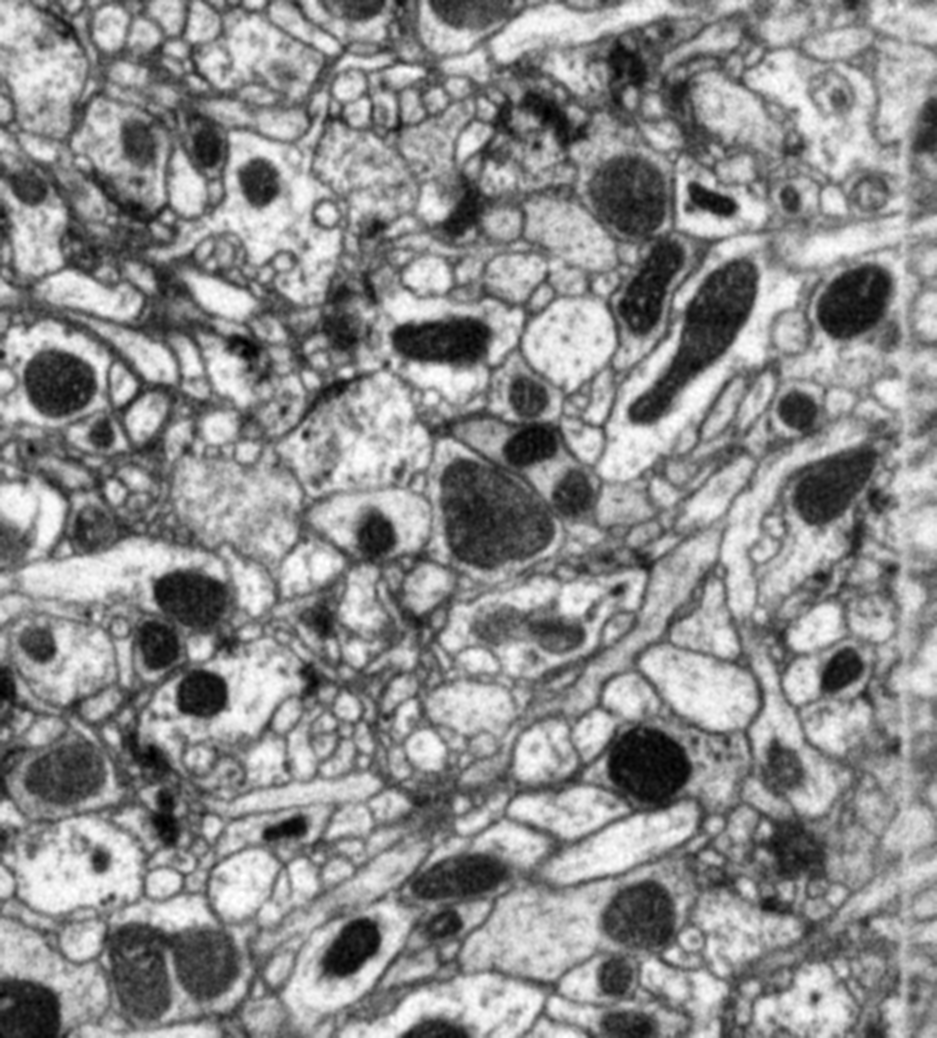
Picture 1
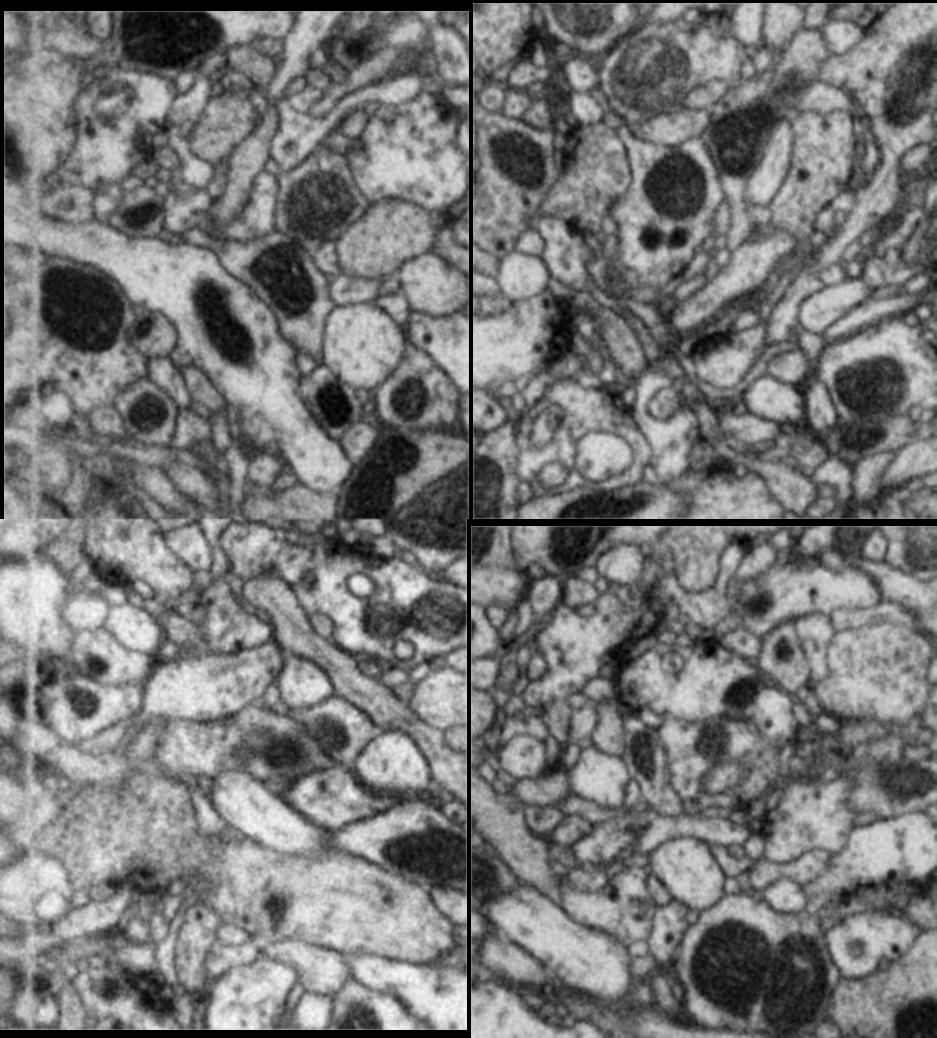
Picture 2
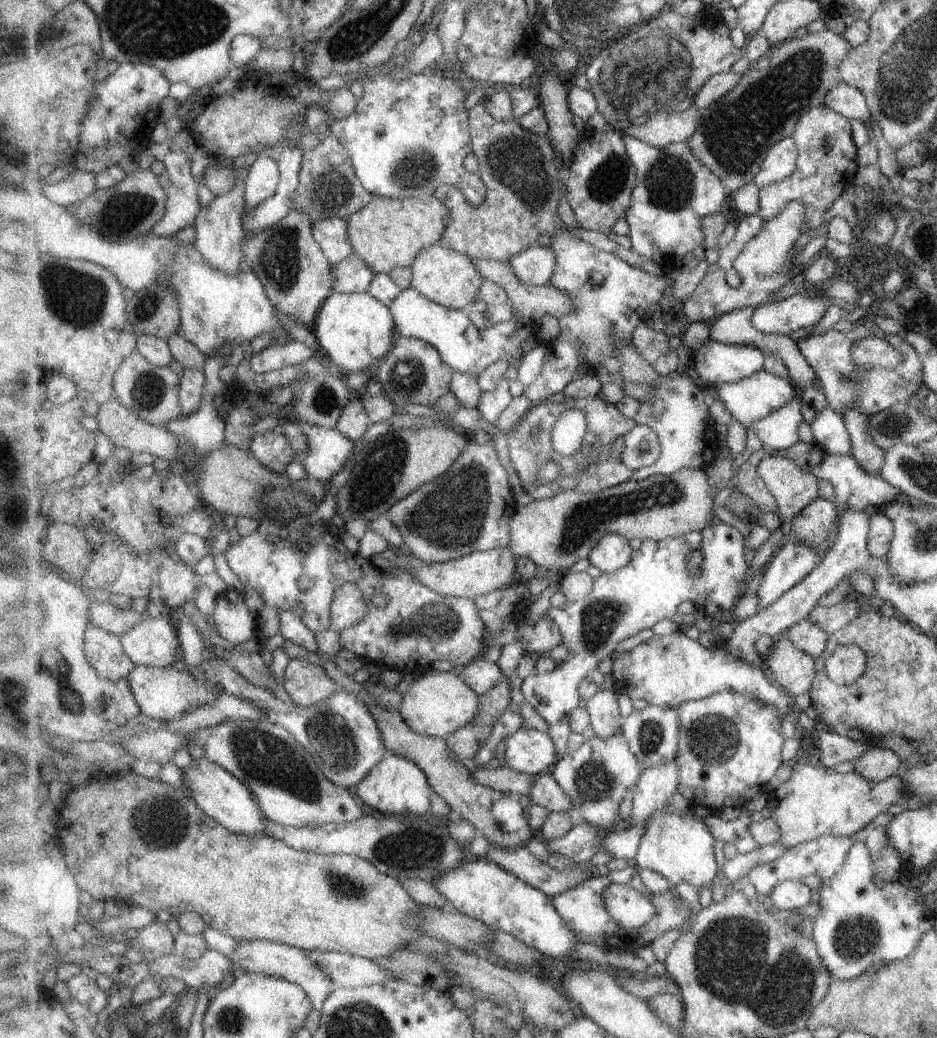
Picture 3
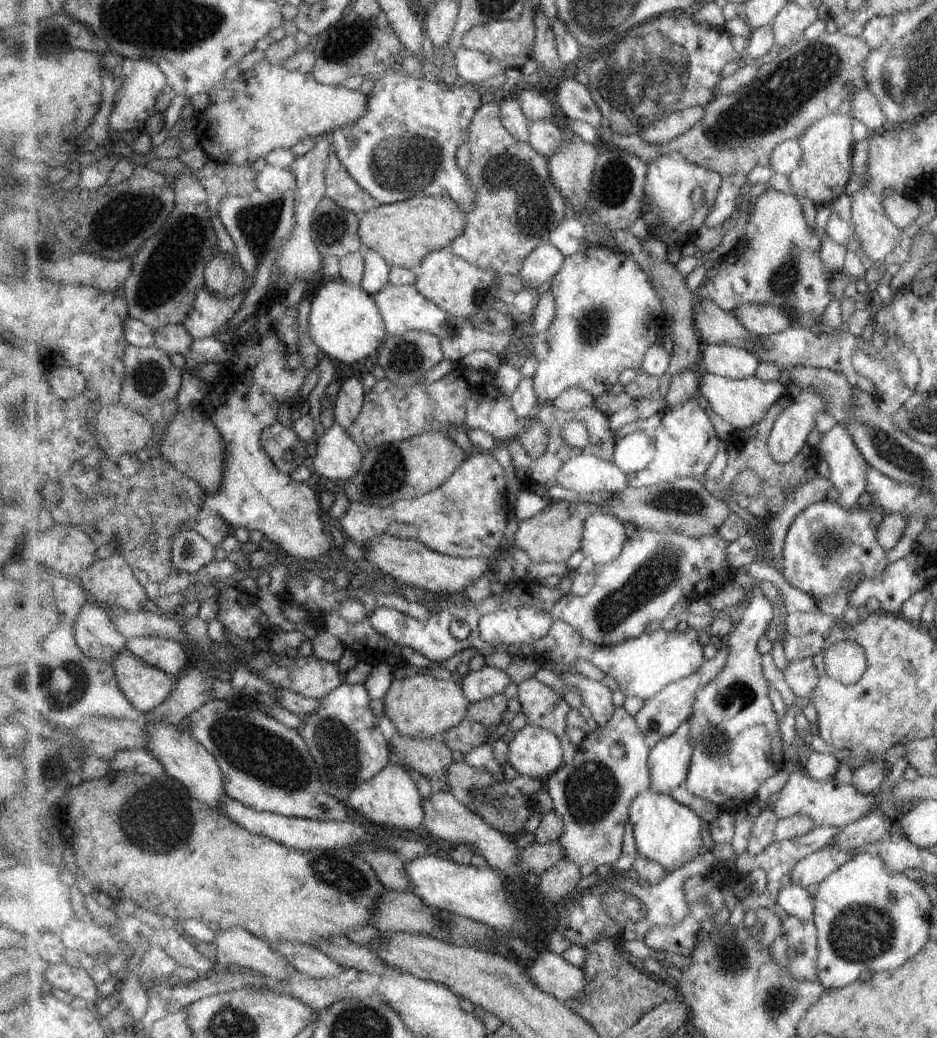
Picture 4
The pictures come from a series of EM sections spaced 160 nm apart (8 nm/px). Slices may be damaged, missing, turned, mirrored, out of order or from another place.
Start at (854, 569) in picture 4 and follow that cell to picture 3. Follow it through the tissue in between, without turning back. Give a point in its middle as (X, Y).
(813, 527)

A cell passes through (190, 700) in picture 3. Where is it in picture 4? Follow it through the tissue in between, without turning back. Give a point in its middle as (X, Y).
(148, 687)

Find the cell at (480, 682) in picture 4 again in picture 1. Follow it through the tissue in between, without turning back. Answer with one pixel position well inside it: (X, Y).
(474, 662)

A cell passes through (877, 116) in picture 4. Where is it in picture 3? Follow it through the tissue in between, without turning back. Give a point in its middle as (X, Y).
(846, 100)

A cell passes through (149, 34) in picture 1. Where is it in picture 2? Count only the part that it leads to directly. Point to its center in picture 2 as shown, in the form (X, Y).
(742, 123)

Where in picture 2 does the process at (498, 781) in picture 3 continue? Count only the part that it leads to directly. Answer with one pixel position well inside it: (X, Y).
(553, 786)

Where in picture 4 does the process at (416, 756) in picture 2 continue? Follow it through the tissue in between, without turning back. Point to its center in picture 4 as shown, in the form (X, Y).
(391, 800)

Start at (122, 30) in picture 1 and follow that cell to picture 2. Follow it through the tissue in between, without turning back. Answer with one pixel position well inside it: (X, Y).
(844, 36)

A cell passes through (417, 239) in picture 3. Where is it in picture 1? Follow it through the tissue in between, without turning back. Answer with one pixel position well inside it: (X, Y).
(553, 219)

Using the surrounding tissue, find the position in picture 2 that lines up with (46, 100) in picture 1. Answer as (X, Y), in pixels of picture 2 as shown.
(894, 103)

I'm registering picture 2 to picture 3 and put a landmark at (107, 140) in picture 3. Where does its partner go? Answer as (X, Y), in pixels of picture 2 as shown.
(110, 150)

